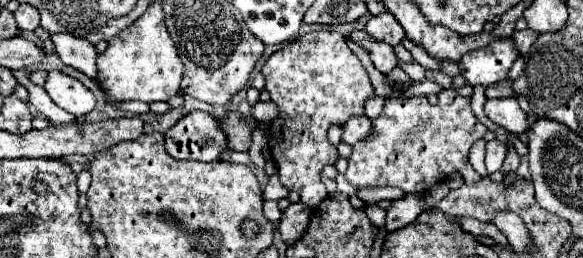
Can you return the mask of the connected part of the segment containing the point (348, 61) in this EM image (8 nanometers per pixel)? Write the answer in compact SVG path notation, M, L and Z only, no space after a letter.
M310 31L296 41L272 53L262 67L266 91L278 109L278 117L270 123L268 149L278 167L280 183L288 191L300 195L300 203L316 209L328 195L320 181L326 165L334 165L338 155L330 155L326 137L332 125L344 125L352 115L362 115L368 99L376 97L370 77L358 57L350 51L344 35L336 31Z

